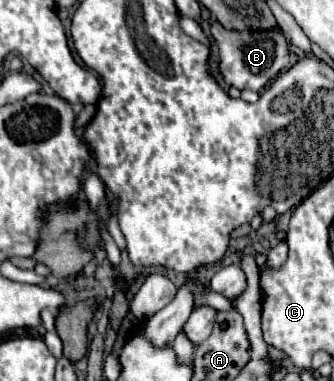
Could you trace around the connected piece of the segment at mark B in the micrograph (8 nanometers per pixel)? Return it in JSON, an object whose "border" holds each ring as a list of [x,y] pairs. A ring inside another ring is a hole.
{"border":[[[212,22],[212,36],[216,38],[220,48],[220,70],[224,74],[224,80],[230,86],[236,86],[238,90],[248,88],[248,90],[260,92],[262,88],[266,88],[266,84],[272,78],[276,78],[290,64],[288,42],[276,30],[240,34],[234,30],[224,30],[224,26],[220,26],[218,22]]]}

